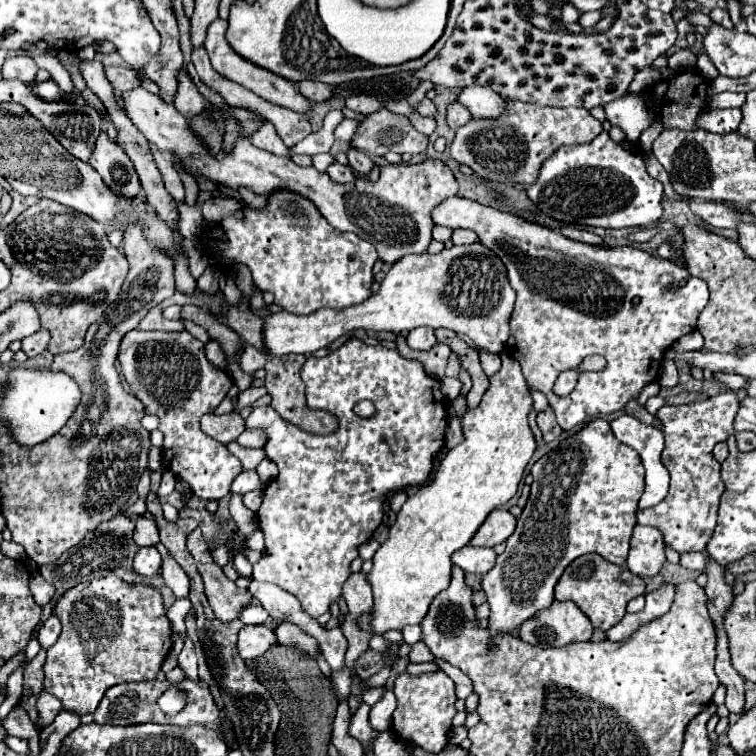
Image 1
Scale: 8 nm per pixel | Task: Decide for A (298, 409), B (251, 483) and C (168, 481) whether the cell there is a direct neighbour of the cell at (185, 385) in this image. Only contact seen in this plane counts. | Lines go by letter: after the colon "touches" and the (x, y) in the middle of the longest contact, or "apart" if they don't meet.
A: apart
B: touches (233, 481)
C: touches (172, 471)

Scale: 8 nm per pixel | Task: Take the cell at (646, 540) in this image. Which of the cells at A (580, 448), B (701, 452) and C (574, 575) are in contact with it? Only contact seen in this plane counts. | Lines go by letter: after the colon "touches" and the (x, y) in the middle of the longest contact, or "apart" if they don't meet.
A: touches (629, 545)
B: touches (654, 529)
C: touches (632, 572)

